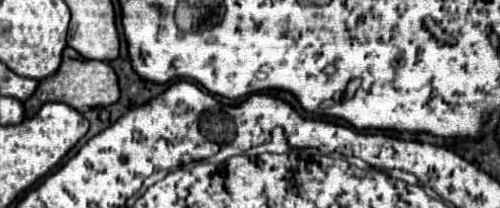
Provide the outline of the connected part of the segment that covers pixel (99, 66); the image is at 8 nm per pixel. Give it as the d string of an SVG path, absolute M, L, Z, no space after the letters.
M67 47L61 55L61 67L57 69L57 73L47 79L41 79L39 87L29 97L29 103L25 103L25 117L33 117L41 109L41 105L49 101L59 101L67 103L73 109L83 109L97 105L111 105L117 99L119 99L119 85L115 71L105 61L83 59L75 49Z

